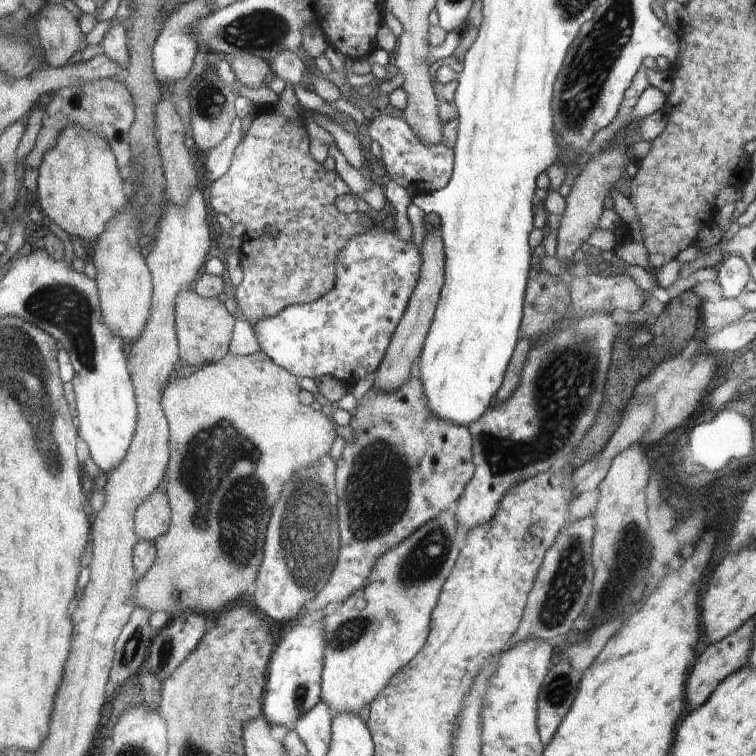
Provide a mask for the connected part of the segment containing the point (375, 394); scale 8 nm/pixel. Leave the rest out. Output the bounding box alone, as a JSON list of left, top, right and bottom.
[304,373,476,615]

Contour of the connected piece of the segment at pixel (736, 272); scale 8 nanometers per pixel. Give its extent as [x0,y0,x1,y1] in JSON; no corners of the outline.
[717,255,751,298]

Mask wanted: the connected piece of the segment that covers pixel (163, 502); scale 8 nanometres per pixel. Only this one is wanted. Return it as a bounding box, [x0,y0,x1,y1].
[134,487,171,543]

